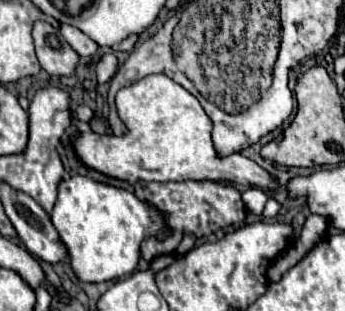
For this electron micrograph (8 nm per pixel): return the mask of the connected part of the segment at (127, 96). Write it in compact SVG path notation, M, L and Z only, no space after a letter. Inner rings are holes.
M148 75L120 89L116 95L116 108L128 129L124 137L96 137L92 133L78 133L68 141L68 147L74 151L78 161L88 169L128 183L212 179L232 181L246 187L256 185L270 191L278 189L274 175L256 165L252 159L238 153L218 159L210 139L212 121L204 113L200 101L170 77Z

